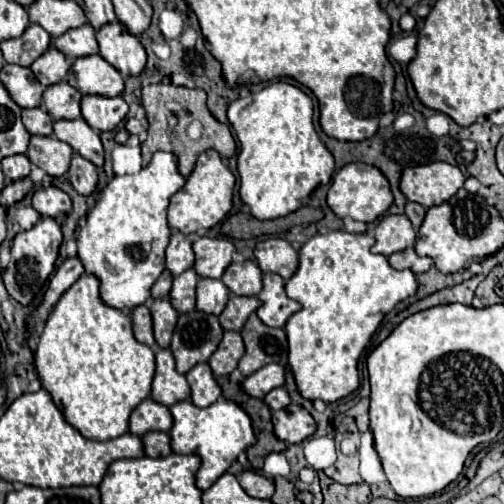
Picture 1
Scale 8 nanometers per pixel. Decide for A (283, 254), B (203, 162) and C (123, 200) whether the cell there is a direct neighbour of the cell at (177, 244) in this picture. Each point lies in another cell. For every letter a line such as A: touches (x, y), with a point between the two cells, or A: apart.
A: apart
B: touches (181, 231)
C: touches (165, 249)

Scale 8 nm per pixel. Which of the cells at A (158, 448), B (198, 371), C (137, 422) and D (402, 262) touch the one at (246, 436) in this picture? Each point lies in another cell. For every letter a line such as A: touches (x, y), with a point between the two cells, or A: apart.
A: touches (170, 442)
B: touches (205, 406)
C: touches (173, 418)
D: apart

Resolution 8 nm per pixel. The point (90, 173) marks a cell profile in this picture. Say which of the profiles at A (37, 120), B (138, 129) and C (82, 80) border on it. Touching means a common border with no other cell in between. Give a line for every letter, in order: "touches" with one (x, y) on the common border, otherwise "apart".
A: apart
B: apart
C: apart

